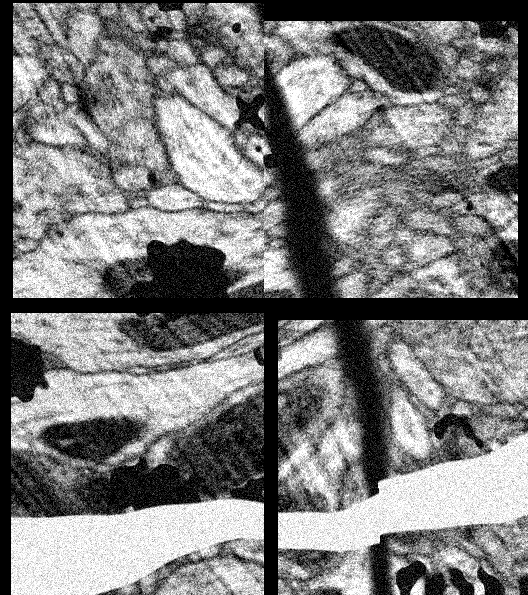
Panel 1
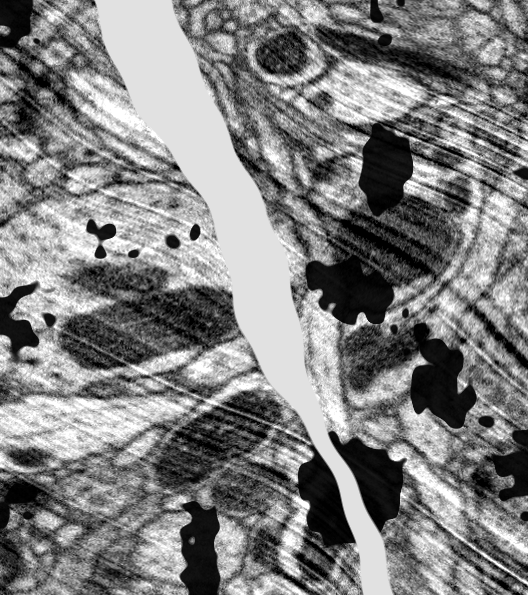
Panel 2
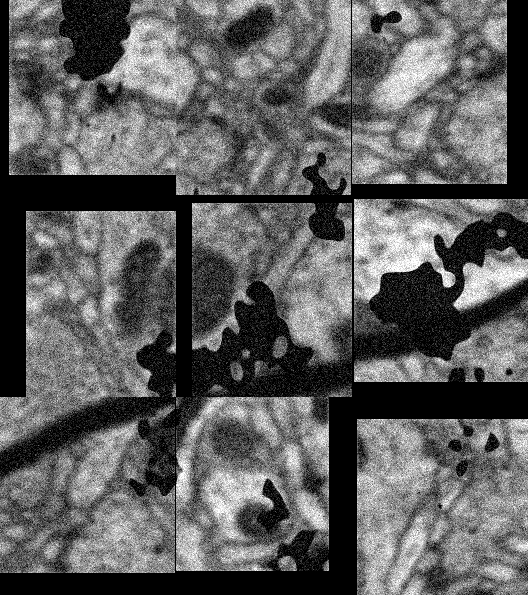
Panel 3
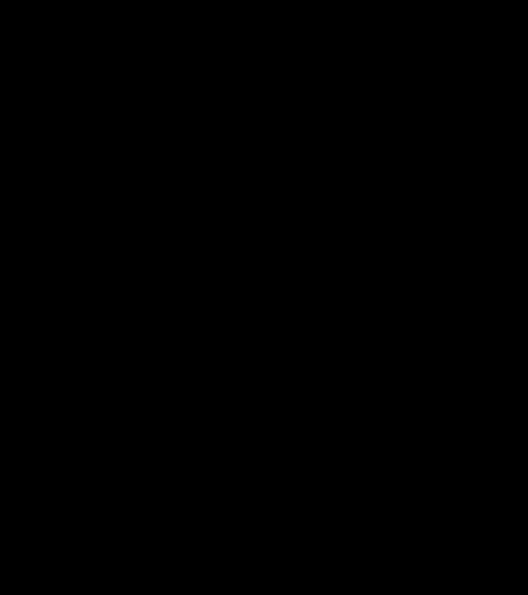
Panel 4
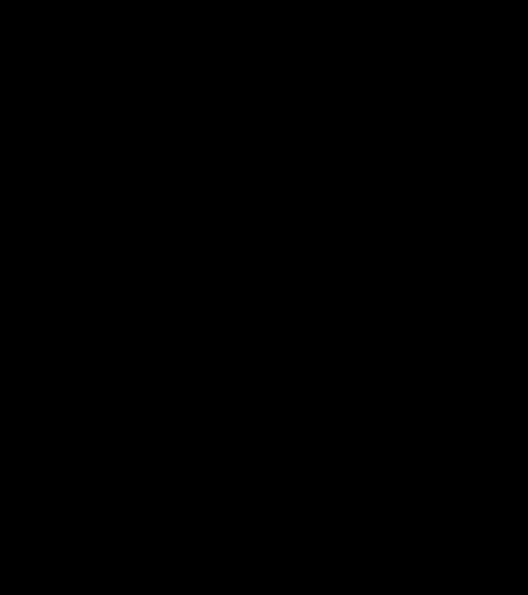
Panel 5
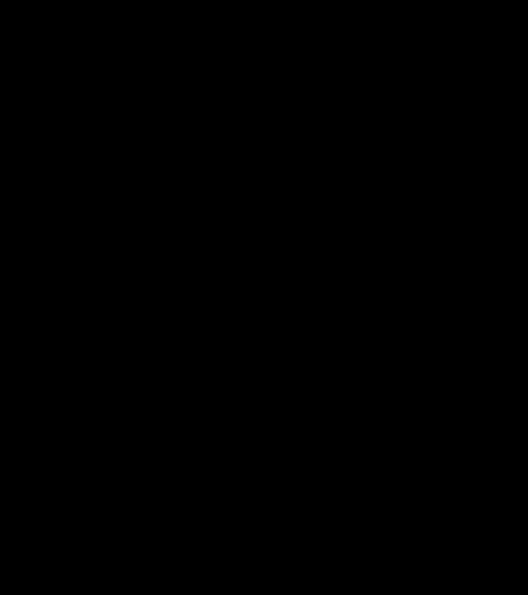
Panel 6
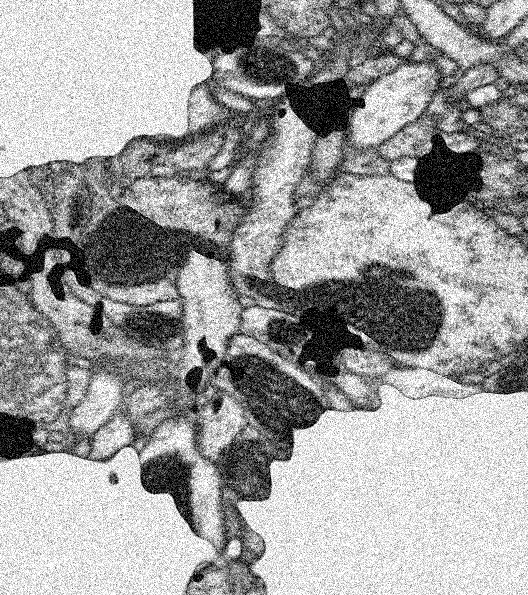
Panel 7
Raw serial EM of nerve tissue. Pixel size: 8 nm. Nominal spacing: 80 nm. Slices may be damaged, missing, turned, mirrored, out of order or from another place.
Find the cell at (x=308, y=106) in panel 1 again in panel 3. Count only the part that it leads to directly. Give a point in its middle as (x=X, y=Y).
(x=161, y=59)

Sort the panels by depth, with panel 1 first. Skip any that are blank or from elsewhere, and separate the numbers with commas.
1, 2, 7, 3

